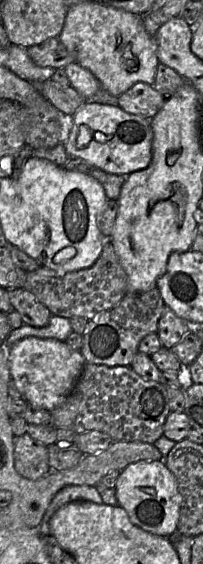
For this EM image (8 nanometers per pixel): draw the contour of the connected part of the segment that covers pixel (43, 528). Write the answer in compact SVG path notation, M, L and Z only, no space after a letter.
M69 485L61 489L52 499L38 526L38 533L41 536L50 535L50 519L53 514L64 505L75 501L88 501L96 504L102 503L102 497L96 486Z

